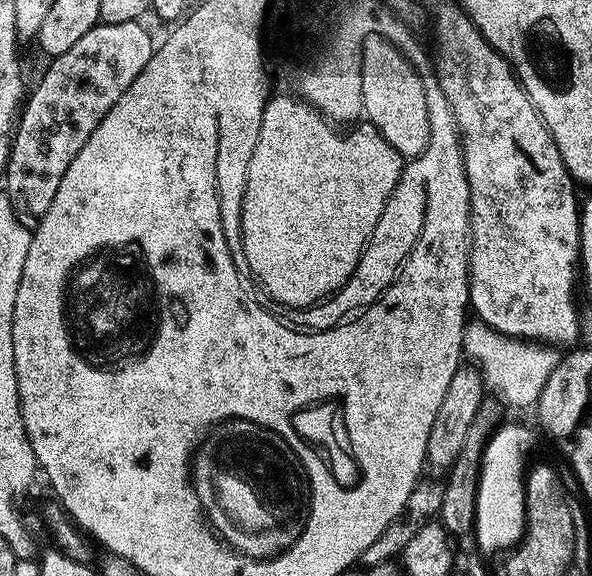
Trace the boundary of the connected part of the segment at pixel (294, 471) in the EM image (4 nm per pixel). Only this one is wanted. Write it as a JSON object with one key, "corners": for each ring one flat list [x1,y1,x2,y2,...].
{"corners":[[233,419,221,422,211,429,203,432,199,448,194,455,194,467,204,471,204,483,211,485,216,478,235,479,252,484,253,491,266,511,266,521,260,529,260,537,254,537,252,529,252,543,246,537,238,537,238,541,230,541,227,546,233,551,248,556,249,559,275,559,281,555,304,532,308,520,308,508,312,502,312,486,308,484,308,474,304,471,302,461,290,449,290,445,278,433,268,427,252,423,248,419]]}

